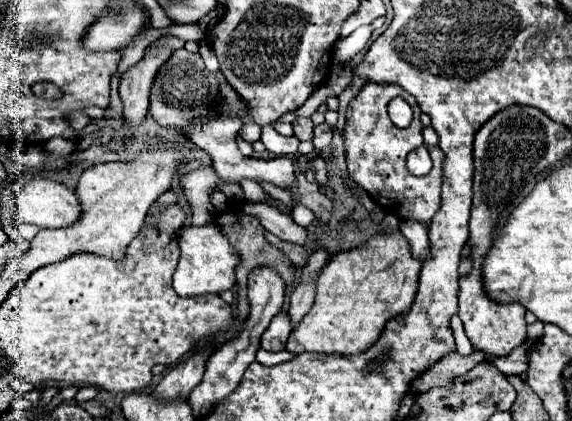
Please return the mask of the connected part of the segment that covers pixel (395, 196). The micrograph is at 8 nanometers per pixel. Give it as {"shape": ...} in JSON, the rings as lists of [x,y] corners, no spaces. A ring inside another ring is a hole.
{"shape":[[[366,82],[358,96],[348,104],[346,110],[346,126],[344,126],[344,148],[346,148],[346,164],[350,176],[356,176],[356,184],[362,186],[372,200],[388,214],[398,216],[400,220],[416,218],[424,224],[430,224],[430,218],[440,208],[440,186],[442,186],[442,150],[436,146],[428,146],[432,158],[432,170],[426,176],[412,176],[406,168],[406,156],[424,146],[422,142],[422,122],[420,108],[414,108],[414,100],[406,90],[394,84],[378,84]],[[402,96],[408,104],[412,104],[414,120],[408,128],[396,128],[386,112],[386,106],[392,98]]]}

